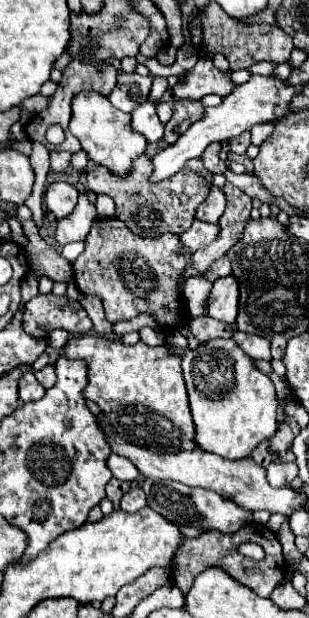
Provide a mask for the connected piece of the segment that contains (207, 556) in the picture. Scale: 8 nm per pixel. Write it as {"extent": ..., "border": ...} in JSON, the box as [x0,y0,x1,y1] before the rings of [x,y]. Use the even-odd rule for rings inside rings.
{"extent":[173,522,287,596],"border":[[[249,522],[247,526],[243,526],[241,530],[237,530],[233,534],[223,534],[219,530],[209,530],[209,532],[203,532],[199,538],[185,538],[183,546],[179,548],[179,556],[175,556],[175,564],[177,564],[177,570],[173,572],[173,580],[183,590],[183,594],[187,594],[187,588],[191,588],[197,574],[201,574],[203,570],[207,570],[211,566],[221,566],[237,582],[241,582],[243,586],[249,586],[255,594],[269,596],[275,590],[275,586],[285,578],[285,568],[287,568],[283,552],[281,552],[281,544],[279,544],[275,532],[271,532],[267,526],[257,524],[257,522]],[[241,542],[261,544],[263,550],[265,550],[265,560],[255,562],[255,560],[249,560],[249,558],[241,556],[237,552],[237,544],[241,544]]]}

